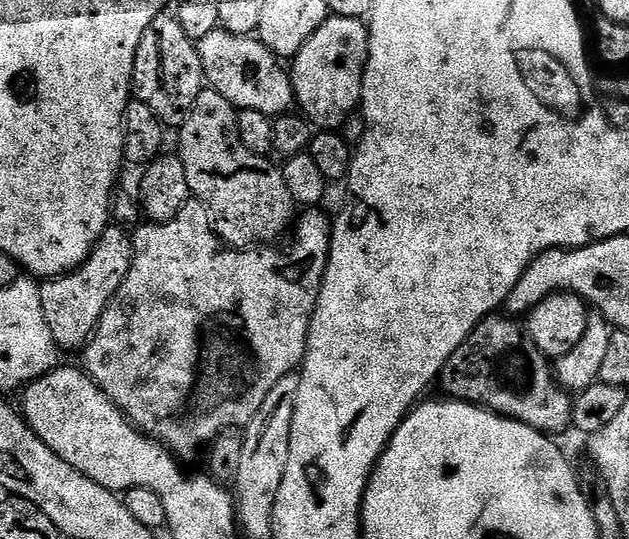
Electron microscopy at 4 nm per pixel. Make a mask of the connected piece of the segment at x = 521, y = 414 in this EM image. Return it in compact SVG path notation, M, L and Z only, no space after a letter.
M488 316L449 356L445 368L439 373L437 386L456 402L471 402L524 422L548 436L571 426L572 395L553 381L552 363L540 352L537 344L511 316Z

